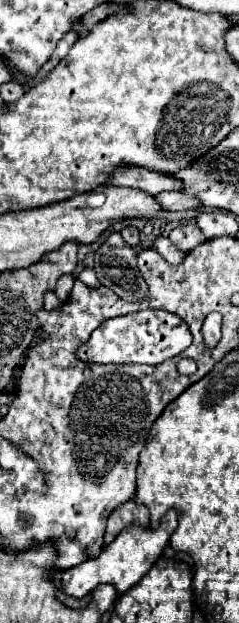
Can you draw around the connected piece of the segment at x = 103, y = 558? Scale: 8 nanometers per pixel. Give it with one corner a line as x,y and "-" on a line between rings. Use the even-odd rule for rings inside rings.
169,510
163,516
163,520
161,520
161,524
159,524
157,530
141,528
141,526
129,526
109,546
105,546
97,558
85,560
83,564
79,564
75,568
65,570
61,574
61,590
67,596
73,596
73,598
87,596
99,584
111,584
111,586
115,586
117,594
129,592
151,570
153,562
157,562
157,558
161,556
163,548
167,546
171,534
175,532
175,528
177,528
177,512
175,510

